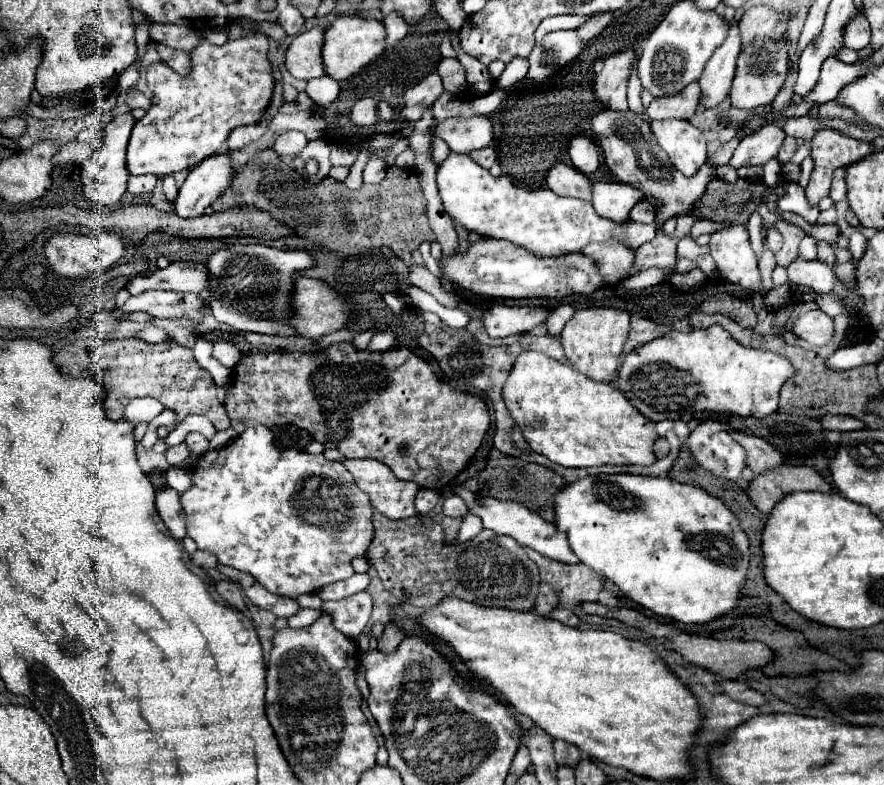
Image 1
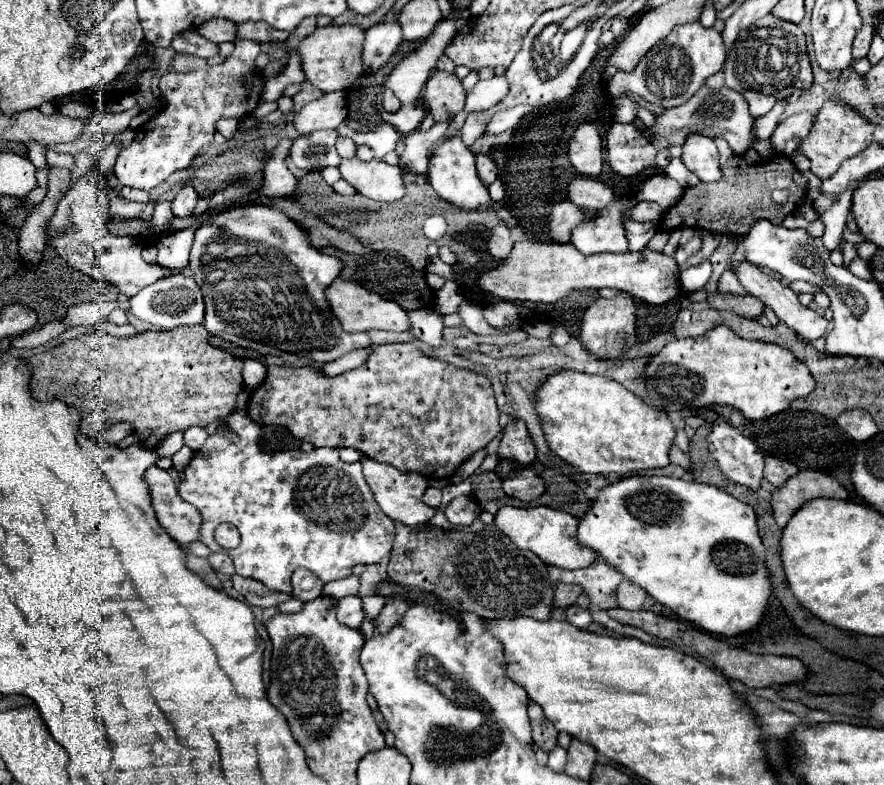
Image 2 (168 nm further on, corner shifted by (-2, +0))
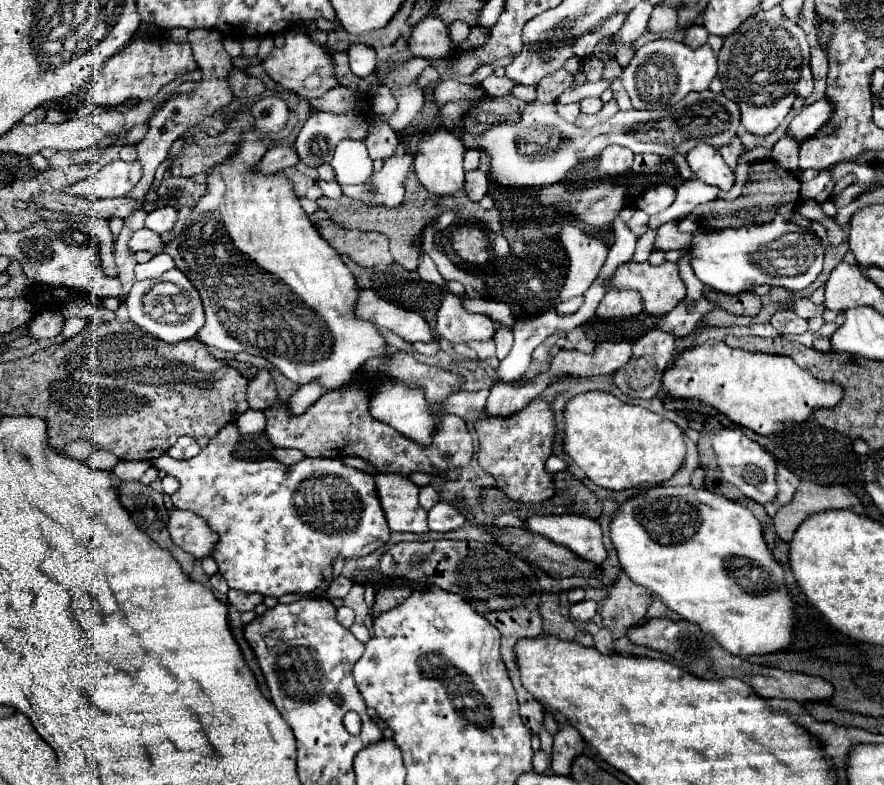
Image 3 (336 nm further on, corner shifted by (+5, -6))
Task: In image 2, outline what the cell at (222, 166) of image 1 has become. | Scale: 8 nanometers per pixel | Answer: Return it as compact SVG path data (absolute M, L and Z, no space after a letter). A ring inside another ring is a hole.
M186 183L186 185L180 189L180 193L172 199L172 215L174 215L174 217L190 217L192 211L194 211L196 201L198 201L196 189Z

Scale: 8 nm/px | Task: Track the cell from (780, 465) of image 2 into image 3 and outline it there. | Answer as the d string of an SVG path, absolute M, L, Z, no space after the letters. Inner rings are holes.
M779 465L779 467L777 467L777 497L775 497L775 499L777 499L781 505L789 503L789 501L793 499L793 493L795 493L797 485L799 485L799 477L793 475L787 467Z

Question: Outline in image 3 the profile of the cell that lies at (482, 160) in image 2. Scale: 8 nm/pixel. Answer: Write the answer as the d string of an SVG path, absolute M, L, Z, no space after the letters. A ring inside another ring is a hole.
M481 169L467 171L467 175L465 175L465 191L467 191L467 195L469 195L471 201L481 201L485 197L485 193L489 191L489 179L487 179L487 175Z

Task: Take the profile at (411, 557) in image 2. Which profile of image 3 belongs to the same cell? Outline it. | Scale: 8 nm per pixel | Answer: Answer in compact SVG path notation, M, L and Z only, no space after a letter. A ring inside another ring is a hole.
M413 541L413 543L397 543L381 557L381 573L389 577L399 577L411 583L421 585L437 585L449 593L461 595L479 615L489 619L493 627L501 633L501 657L509 669L511 681L515 685L519 697L519 713L525 727L539 735L543 729L543 709L541 705L521 687L519 671L515 665L513 645L521 637L537 637L543 633L543 617L539 613L541 587L535 569L525 559L517 559L517 555L509 555L497 543L483 541Z

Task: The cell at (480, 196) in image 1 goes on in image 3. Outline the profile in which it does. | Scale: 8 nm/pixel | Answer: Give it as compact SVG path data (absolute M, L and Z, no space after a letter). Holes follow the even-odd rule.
M437 129L431 137L421 141L415 155L413 171L417 173L421 185L435 195L453 195L465 187L465 169L463 169L463 141L447 129Z

